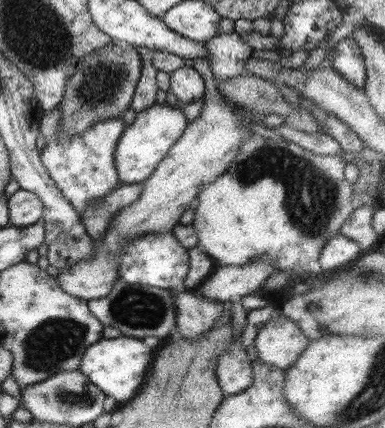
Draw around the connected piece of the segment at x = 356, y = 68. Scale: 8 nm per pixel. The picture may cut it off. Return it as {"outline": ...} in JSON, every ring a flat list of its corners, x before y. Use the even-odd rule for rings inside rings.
{"outline":[[353,37,341,38,331,54,332,68,339,71,353,86,364,90,366,84,366,66,361,47]]}

